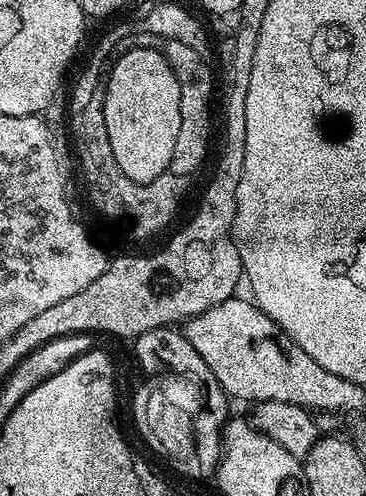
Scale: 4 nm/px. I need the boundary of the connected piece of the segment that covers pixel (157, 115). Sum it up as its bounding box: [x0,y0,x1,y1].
[104,47,181,184]

